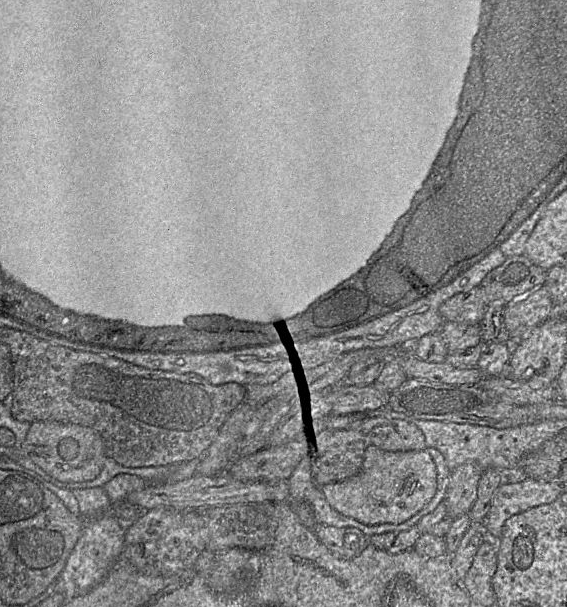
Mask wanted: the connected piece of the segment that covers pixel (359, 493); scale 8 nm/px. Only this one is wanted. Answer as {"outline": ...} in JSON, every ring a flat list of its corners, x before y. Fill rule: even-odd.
{"outline":[[374,445,366,448,358,474,322,486,327,501,335,510,366,525,407,521,431,501,436,489,437,468,426,449,392,452]]}

